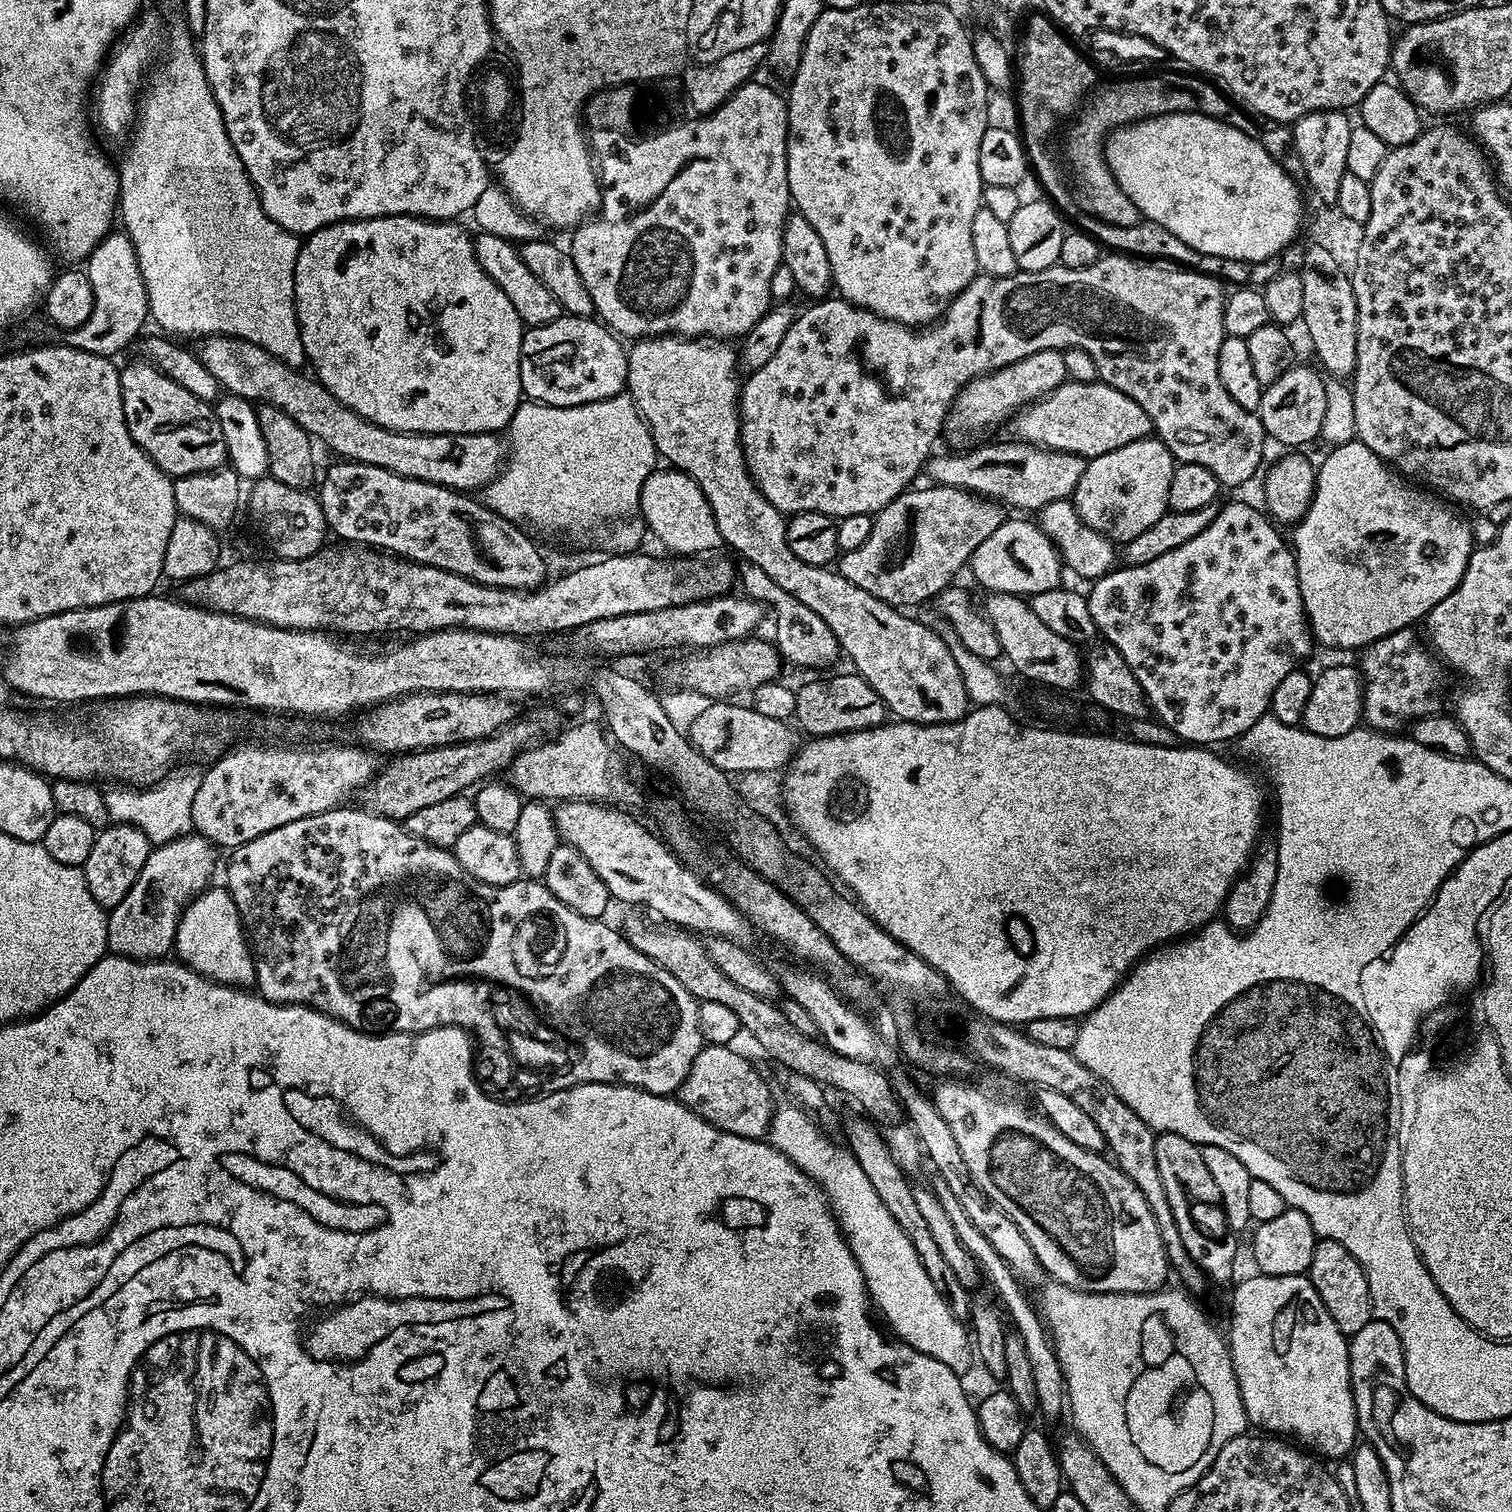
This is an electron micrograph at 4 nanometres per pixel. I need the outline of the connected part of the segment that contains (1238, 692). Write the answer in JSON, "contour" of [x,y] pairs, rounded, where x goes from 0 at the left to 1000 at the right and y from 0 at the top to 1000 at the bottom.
{"contour":[[[817,331],[815,333],[812,333],[810,336],[808,335],[805,338],[803,345],[800,345],[800,348],[798,348],[798,351],[795,351],[795,353],[790,354],[790,356],[787,356],[787,358],[782,358],[782,361],[779,361],[779,364],[774,364],[774,366],[769,366],[769,369],[763,369],[763,372],[758,372],[755,374],[750,374],[749,376],[745,374],[739,375],[737,377],[732,378],[732,380],[728,384],[724,384],[722,387],[722,390],[719,390],[718,394],[720,396],[720,400],[721,401],[721,406],[724,409],[725,412],[725,417],[732,425],[735,426],[739,429],[739,431],[744,436],[745,439],[749,444],[750,448],[753,450],[753,452],[755,456],[757,458],[757,462],[759,463],[759,468],[761,473],[765,474],[774,483],[778,487],[781,487],[781,490],[785,491],[788,493],[807,493],[809,489],[817,490],[824,483],[827,483],[827,480],[829,480],[829,478],[837,473],[839,471],[839,465],[840,462],[843,459],[843,454],[845,454],[845,451],[848,451],[848,448],[851,448],[851,446],[858,444],[859,437],[862,437],[867,433],[868,429],[869,429],[869,421],[868,416],[866,413],[864,407],[862,407],[862,399],[861,398],[861,393],[860,392],[860,388],[858,388],[858,377],[857,376],[857,366],[853,362],[853,358],[847,355],[847,350],[845,349],[843,346],[833,335],[827,336],[825,333],[822,333],[821,331]]]}

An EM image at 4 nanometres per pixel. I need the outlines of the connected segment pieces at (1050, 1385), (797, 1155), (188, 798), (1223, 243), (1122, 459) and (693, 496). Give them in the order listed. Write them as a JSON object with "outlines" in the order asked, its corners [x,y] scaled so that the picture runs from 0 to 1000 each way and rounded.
{"outlines":[[[[621,779],[617,780],[615,783],[616,787],[620,791],[623,798],[626,800],[626,804],[628,806],[629,810],[631,811],[634,819],[638,824],[639,827],[644,830],[648,838],[650,845],[654,847],[655,851],[661,856],[661,863],[665,868],[666,872],[668,874],[669,878],[675,883],[676,888],[679,890],[679,896],[681,896],[681,904],[684,911],[684,919],[685,920],[685,931],[687,936],[690,936],[693,939],[698,939],[701,936],[705,934],[705,919],[704,917],[704,909],[702,909],[702,903],[698,897],[698,893],[696,891],[694,882],[687,868],[686,864],[680,861],[679,857],[677,854],[678,853],[671,843],[668,840],[668,837],[665,837],[665,835],[663,832],[663,829],[660,829],[660,827],[657,827],[657,824],[655,824],[654,820],[649,817],[649,813],[647,813],[647,811],[644,811],[644,808],[642,808],[642,806],[639,803],[639,800],[636,800],[636,798],[634,795],[634,792],[631,792],[631,789],[628,788],[628,784],[626,784],[626,782],[623,782]]],[[[521,731],[521,733],[514,732],[511,737],[511,744],[508,746],[507,752],[507,756],[511,759],[514,759],[528,774],[530,774],[535,779],[542,783],[542,786],[548,792],[548,798],[550,799],[556,814],[558,815],[559,820],[561,821],[562,827],[570,840],[571,850],[574,851],[574,856],[578,863],[579,867],[585,870],[584,875],[595,886],[599,887],[604,893],[610,896],[615,896],[615,898],[620,898],[625,903],[628,903],[628,906],[638,909],[644,902],[644,889],[642,886],[641,879],[638,874],[635,873],[630,868],[630,864],[625,860],[624,856],[620,853],[618,848],[615,848],[615,843],[612,843],[612,837],[604,829],[604,824],[602,824],[602,819],[597,816],[597,811],[591,808],[591,803],[583,798],[583,792],[578,790],[578,786],[575,784],[575,779],[570,776],[570,774],[567,771],[559,761],[555,762],[549,755],[547,754],[546,747],[535,736],[528,731]]],[[[120,505],[114,507],[108,515],[95,522],[82,522],[85,524],[71,524],[71,542],[78,545],[88,545],[94,552],[97,552],[99,559],[110,558],[118,553],[124,553],[128,550],[127,534],[128,525],[134,517],[135,511],[127,505]]],[[[793,73],[788,74],[775,74],[770,77],[761,77],[759,79],[749,79],[749,82],[732,88],[729,93],[730,106],[733,108],[733,112],[737,115],[739,123],[742,126],[744,133],[749,135],[755,140],[757,146],[762,146],[774,152],[778,157],[780,157],[784,163],[796,169],[805,169],[810,171],[820,171],[829,176],[833,176],[835,172],[844,169],[857,155],[860,153],[860,127],[857,125],[856,120],[852,117],[852,114],[833,95],[833,92],[827,89],[821,89],[816,83],[813,83],[808,78],[798,77]]],[[[757,290],[739,295],[739,298],[734,298],[720,304],[716,319],[713,319],[709,325],[709,334],[716,345],[726,353],[736,358],[749,357],[773,338],[774,316],[778,308],[778,305],[776,304],[774,298],[766,290]]],[[[435,310],[425,315],[422,323],[422,339],[427,345],[428,351],[431,353],[444,365],[445,367],[456,369],[463,368],[477,362],[474,346],[470,337],[467,328],[458,316],[449,310]]]]}

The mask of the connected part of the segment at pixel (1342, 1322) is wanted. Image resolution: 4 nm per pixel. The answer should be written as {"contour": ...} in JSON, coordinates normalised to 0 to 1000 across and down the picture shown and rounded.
{"contour":[[[871,819],[869,832],[864,843],[868,847],[869,853],[872,853],[872,858],[874,858],[877,866],[880,866],[880,872],[882,872],[885,880],[888,880],[890,884],[894,884],[896,881],[901,880],[901,877],[903,877],[905,873],[908,872],[905,846],[890,824],[882,820]]]}

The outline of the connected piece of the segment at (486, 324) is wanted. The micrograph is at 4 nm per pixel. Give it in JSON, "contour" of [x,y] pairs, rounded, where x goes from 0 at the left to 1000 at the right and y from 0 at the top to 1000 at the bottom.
{"contour":[[[251,143],[247,146],[227,146],[226,148],[216,149],[206,154],[198,162],[194,176],[194,197],[201,235],[203,240],[206,240],[208,251],[214,254],[224,266],[255,284],[283,287],[328,287],[335,284],[341,269],[345,267],[347,256],[344,249],[344,232],[348,216],[343,210],[343,205],[340,205],[337,197],[335,197],[335,194],[329,192],[327,184],[316,176],[312,156],[304,147],[282,146],[276,143]]]}

